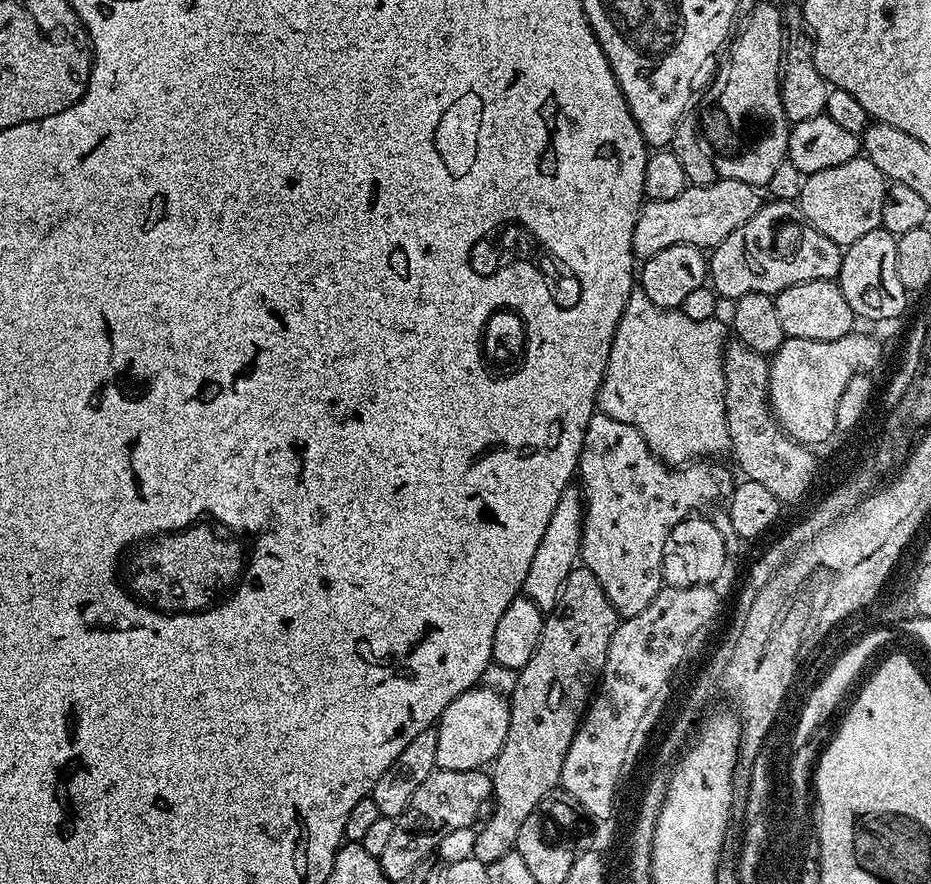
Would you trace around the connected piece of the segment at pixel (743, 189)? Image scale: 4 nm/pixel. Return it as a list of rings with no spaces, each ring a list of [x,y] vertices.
[[[718,178],[713,184],[684,188],[678,198],[648,200],[640,206],[632,251],[637,257],[647,258],[675,244],[689,244],[701,250],[716,248],[727,236],[734,234],[734,230],[758,214],[762,203],[760,195],[761,189],[746,182]]]

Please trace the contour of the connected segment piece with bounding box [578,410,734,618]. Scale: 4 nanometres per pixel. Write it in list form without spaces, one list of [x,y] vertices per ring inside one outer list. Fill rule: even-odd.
[[[599,410],[592,413],[586,426],[578,469],[578,484],[584,498],[580,560],[583,567],[589,568],[594,578],[598,578],[617,617],[642,614],[642,610],[654,602],[664,584],[662,558],[670,532],[684,519],[699,513],[699,508],[714,503],[719,496],[724,498],[731,493],[734,479],[722,465],[716,463],[720,462],[693,462],[687,467],[669,466],[657,460],[650,446],[646,446],[646,438],[642,438],[634,426],[626,426],[626,422],[618,422],[618,418],[610,418]]]

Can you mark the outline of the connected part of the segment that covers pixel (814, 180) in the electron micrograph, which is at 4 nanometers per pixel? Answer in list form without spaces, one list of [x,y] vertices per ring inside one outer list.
[[[861,154],[850,162],[842,162],[842,166],[830,166],[830,170],[818,170],[818,174],[805,176],[798,207],[819,232],[830,238],[830,242],[847,246],[870,234],[870,230],[881,227],[882,206],[889,187],[882,170]]]

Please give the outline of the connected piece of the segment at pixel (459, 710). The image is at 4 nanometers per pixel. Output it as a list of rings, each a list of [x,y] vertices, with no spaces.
[[[477,686],[458,694],[441,714],[435,725],[438,734],[437,768],[469,772],[491,765],[506,742],[510,726],[509,701],[502,694],[483,686]]]

